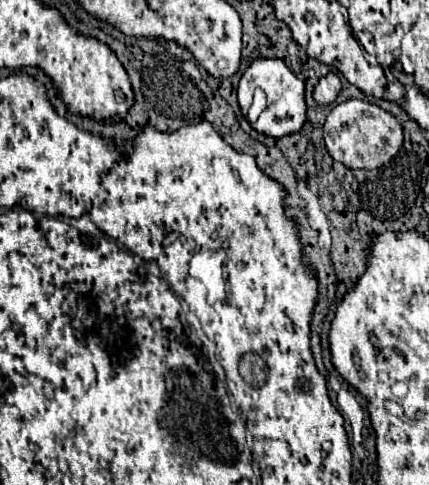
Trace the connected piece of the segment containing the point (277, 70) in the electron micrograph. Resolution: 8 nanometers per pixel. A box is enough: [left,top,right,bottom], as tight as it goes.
[237,59,307,137]

